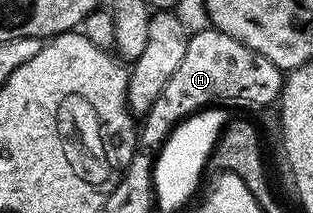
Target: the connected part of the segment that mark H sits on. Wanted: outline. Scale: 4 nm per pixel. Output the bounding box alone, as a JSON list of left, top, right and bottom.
[137,27,284,153]

